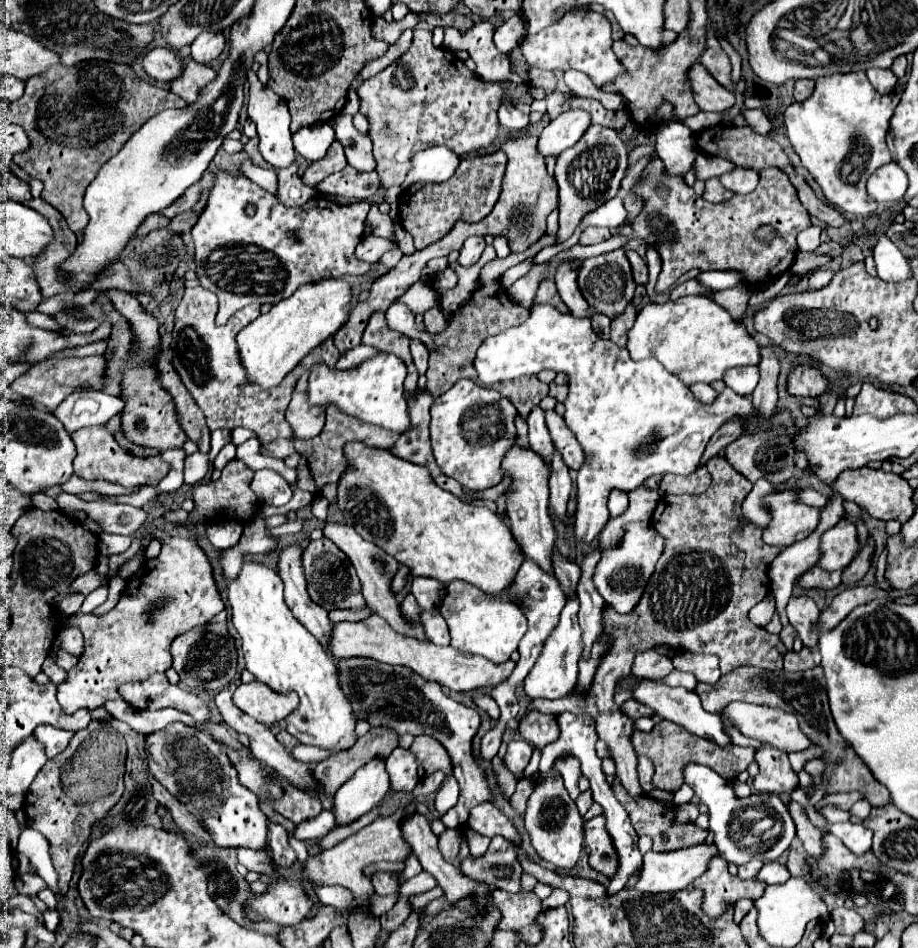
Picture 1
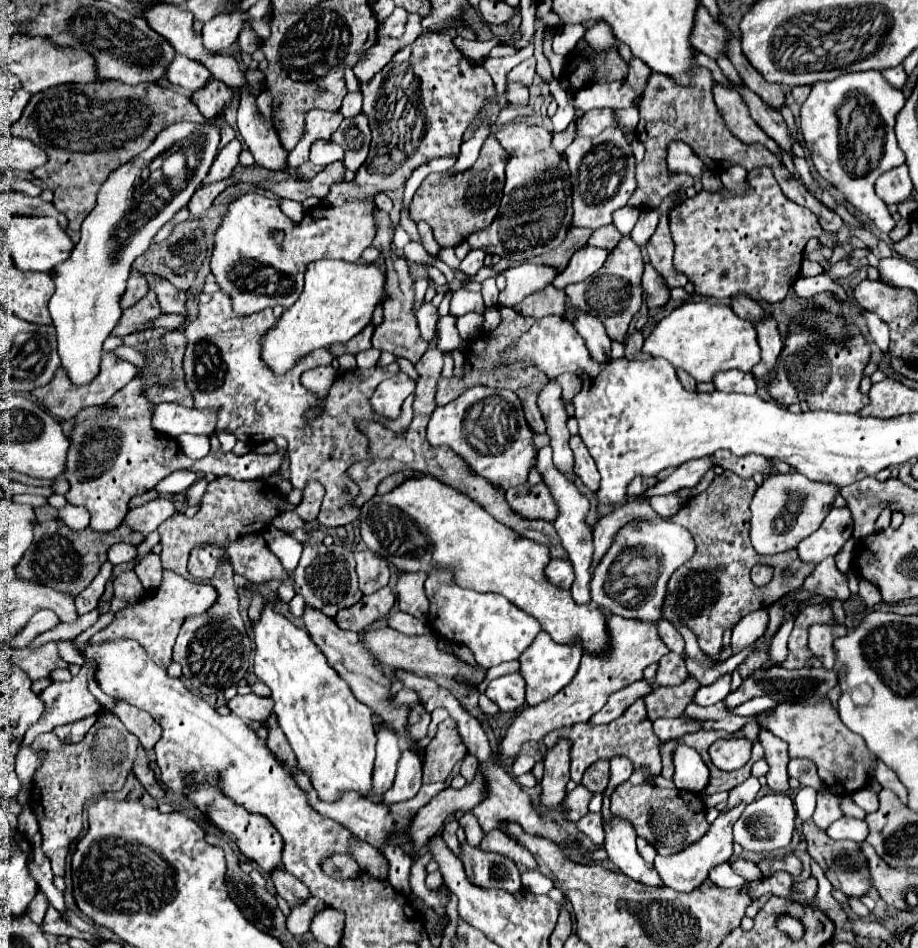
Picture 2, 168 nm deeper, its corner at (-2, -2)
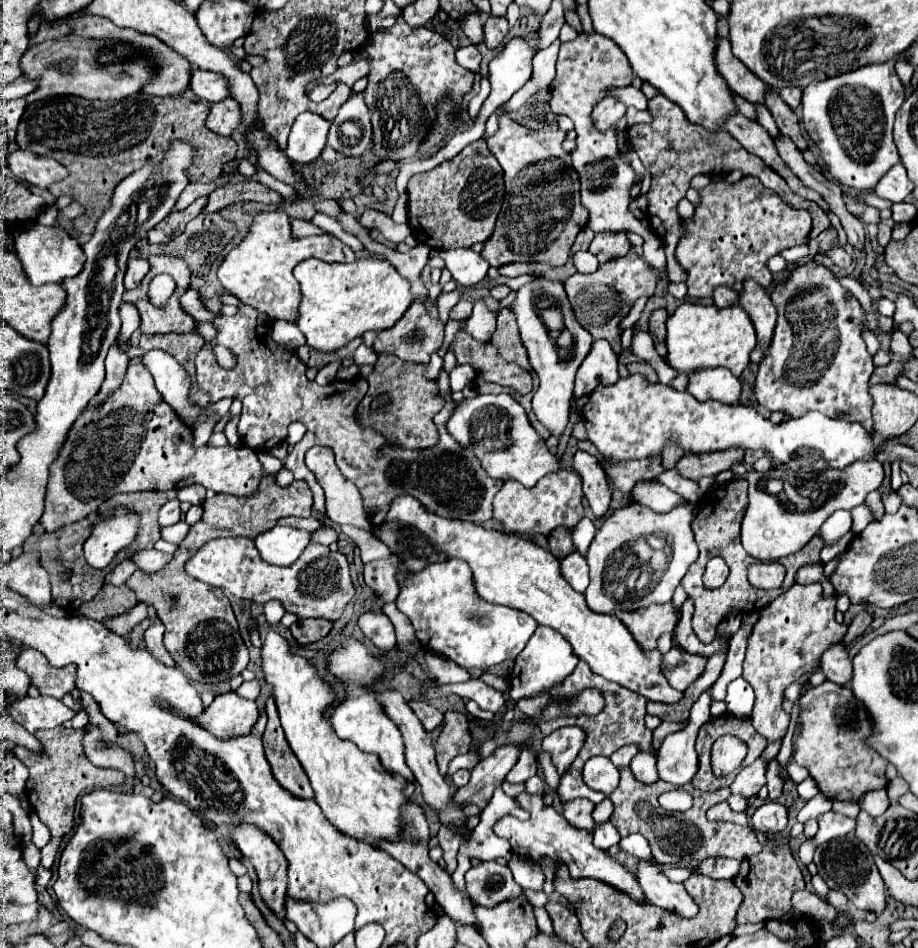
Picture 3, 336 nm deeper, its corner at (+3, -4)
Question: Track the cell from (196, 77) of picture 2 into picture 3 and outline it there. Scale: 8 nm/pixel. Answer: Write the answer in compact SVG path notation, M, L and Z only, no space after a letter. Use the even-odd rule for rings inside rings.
M192 69L190 91L194 91L200 99L206 99L210 103L222 101L222 97L230 97L230 93L226 91L226 79L218 73L202 69Z

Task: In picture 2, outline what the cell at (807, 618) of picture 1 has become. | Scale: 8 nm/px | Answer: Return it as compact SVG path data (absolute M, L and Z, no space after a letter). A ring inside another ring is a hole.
M811 625L809 627L809 649L815 651L817 659L827 667L835 667L835 647L833 641L837 637L847 635L845 625Z

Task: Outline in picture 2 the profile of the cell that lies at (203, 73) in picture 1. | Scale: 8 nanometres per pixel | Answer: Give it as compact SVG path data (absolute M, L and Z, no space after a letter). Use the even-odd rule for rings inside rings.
M213 79L203 91L193 93L191 99L199 107L201 115L211 119L211 117L219 117L227 109L227 105L231 105L233 91L225 83L219 83L217 79Z

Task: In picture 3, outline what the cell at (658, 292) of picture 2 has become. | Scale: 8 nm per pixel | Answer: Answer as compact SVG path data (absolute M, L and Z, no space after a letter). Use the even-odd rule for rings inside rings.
M654 309L652 315L650 315L650 329L648 333L652 335L654 339L654 345L656 345L656 351L660 353L660 357L666 355L666 345L664 345L664 337L666 337L666 309Z

